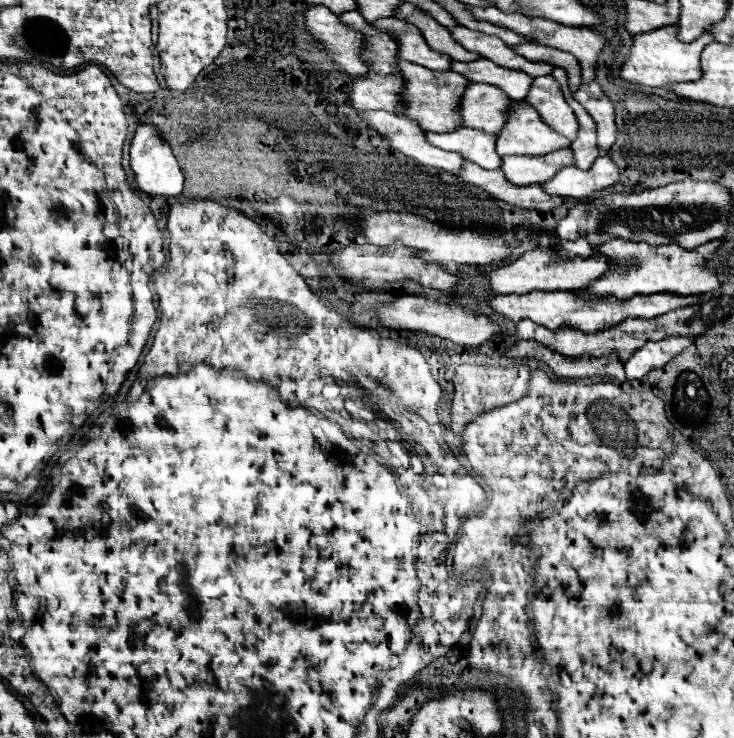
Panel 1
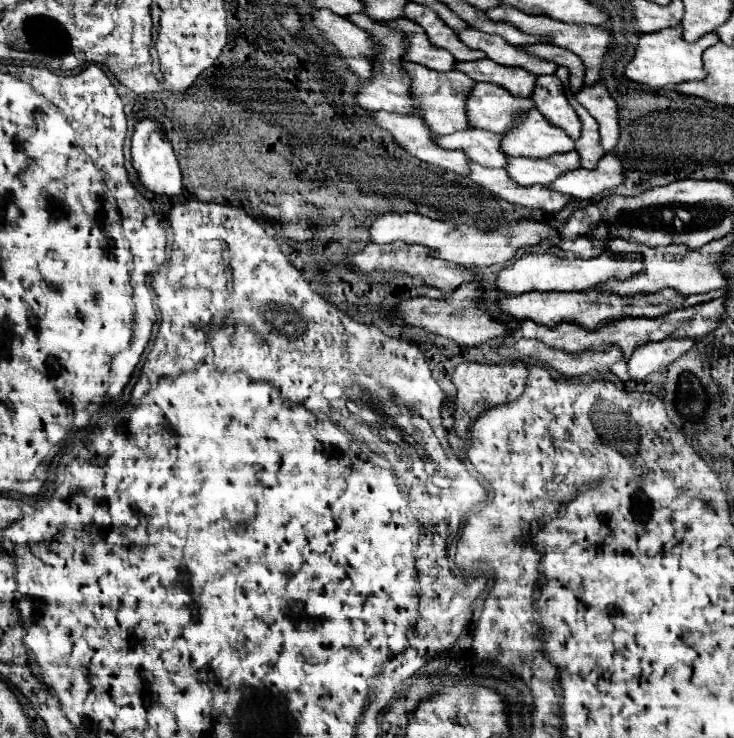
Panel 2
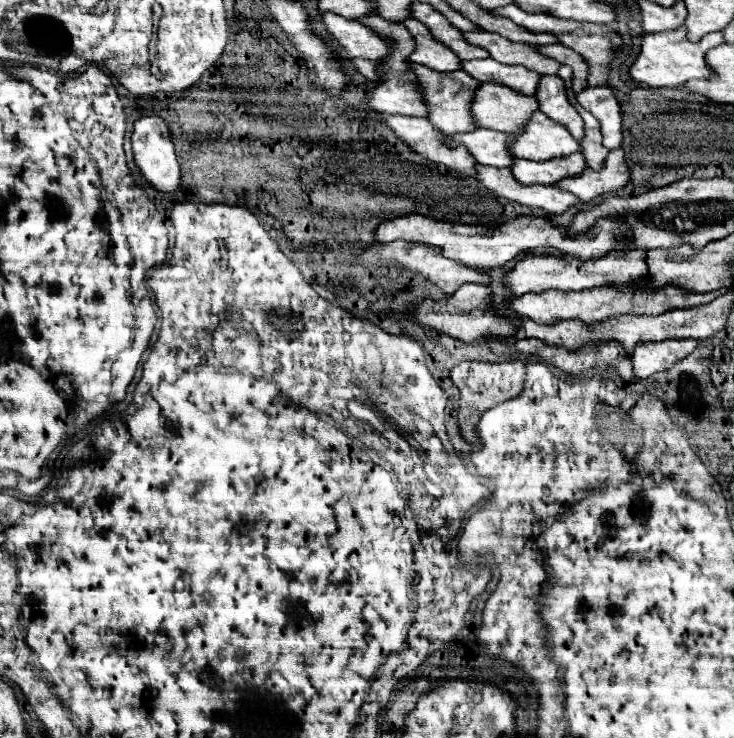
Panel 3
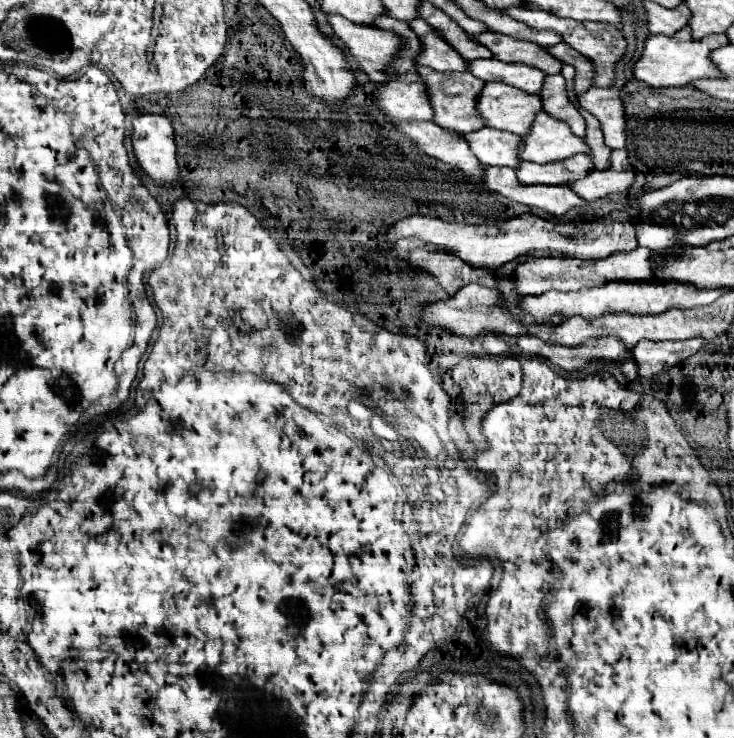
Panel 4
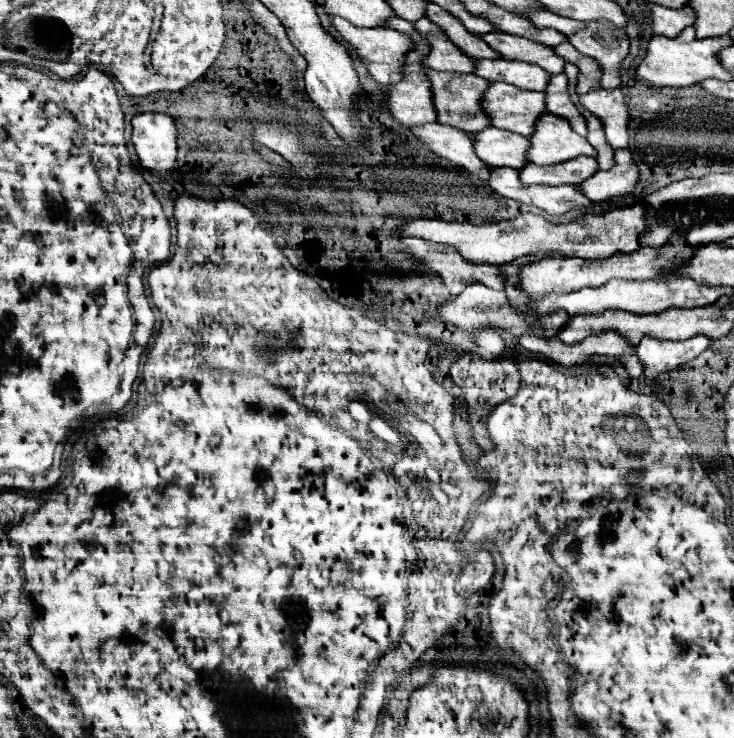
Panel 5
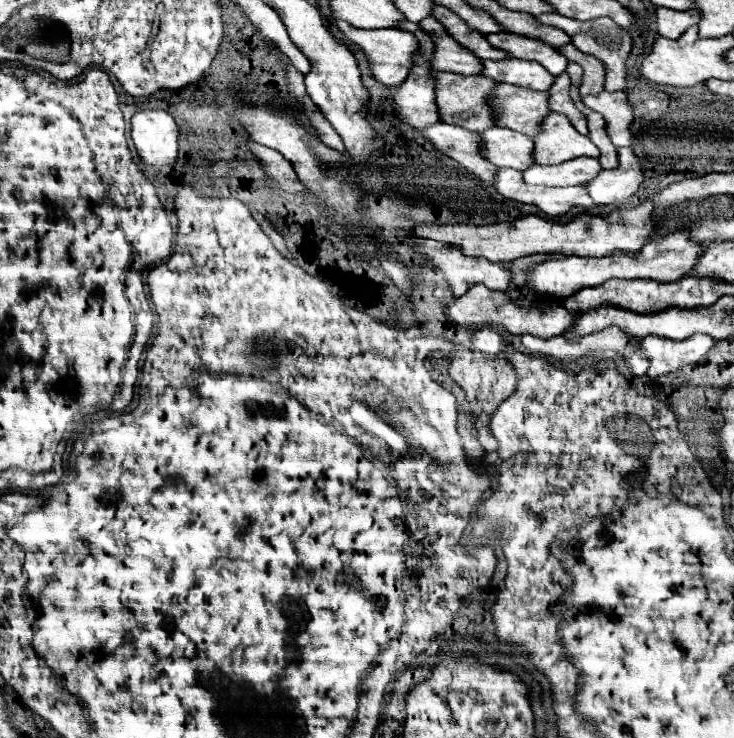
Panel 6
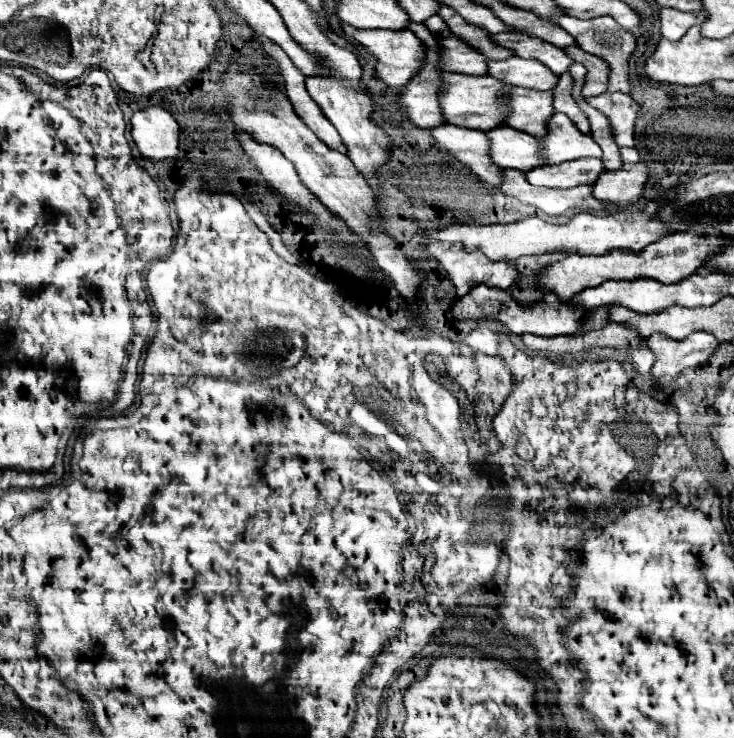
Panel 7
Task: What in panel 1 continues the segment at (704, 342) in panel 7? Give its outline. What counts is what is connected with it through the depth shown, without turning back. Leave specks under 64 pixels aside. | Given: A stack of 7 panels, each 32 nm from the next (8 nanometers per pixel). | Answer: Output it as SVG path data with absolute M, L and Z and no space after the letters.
M670 336L670 338L664 338L660 342L648 342L648 344L644 344L624 364L628 380L640 380L650 370L664 368L674 356L678 356L682 350L686 350L692 342L694 342L692 338Z

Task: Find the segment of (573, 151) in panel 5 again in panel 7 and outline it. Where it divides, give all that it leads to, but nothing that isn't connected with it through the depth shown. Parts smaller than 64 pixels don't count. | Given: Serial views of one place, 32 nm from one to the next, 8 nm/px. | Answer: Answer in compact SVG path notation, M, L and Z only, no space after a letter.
M556 112L548 122L548 134L540 138L540 148L548 164L562 164L576 158L594 156L600 158L600 146L592 136L582 134L568 116Z

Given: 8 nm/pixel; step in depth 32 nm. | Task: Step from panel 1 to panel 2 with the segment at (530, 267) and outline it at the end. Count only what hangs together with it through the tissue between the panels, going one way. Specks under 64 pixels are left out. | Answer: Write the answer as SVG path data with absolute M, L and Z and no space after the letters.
M610 252L598 256L598 258L590 258L590 260L582 260L582 258L560 258L556 254L526 254L520 260L516 260L510 268L504 268L498 276L498 288L506 294L524 294L524 292L548 292L548 290L562 290L562 292L570 292L570 290L590 290L596 284L602 284L604 280L616 278L616 280L624 280L628 276L632 276L632 272L640 272L644 264L640 264L640 256L612 256Z

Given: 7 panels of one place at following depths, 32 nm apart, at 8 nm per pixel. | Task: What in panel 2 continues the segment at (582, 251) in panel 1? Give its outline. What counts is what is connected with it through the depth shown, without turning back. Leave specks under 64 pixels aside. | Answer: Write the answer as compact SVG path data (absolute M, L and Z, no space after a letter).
M384 214L384 216L376 218L372 228L370 228L370 240L376 244L390 244L396 240L402 240L406 244L422 244L422 246L428 246L430 250L434 250L434 256L444 258L444 260L454 262L454 264L460 264L460 266L466 266L466 268L486 268L486 266L494 266L494 264L506 264L508 260L514 258L516 250L520 250L524 246L538 246L544 240L558 246L560 250L572 252L574 256L588 260L588 258L594 258L598 254L604 254L604 244L610 238L612 236L608 236L608 224L600 224L600 228L596 228L596 234L592 234L592 236L564 240L558 234L558 230L550 228L544 222L536 222L536 220L520 220L508 228L484 232L484 230L478 230L478 228L472 228L466 224L464 226L450 226L448 222L430 220L422 214Z

